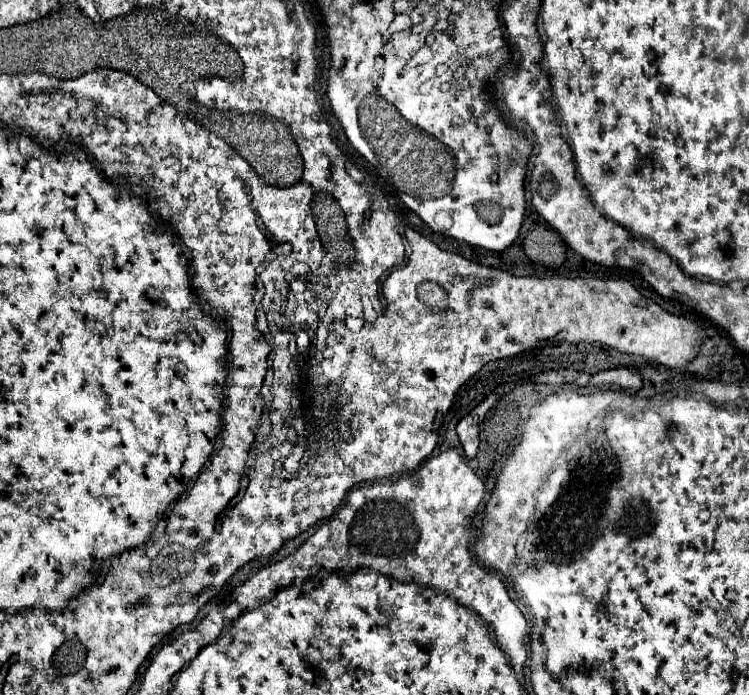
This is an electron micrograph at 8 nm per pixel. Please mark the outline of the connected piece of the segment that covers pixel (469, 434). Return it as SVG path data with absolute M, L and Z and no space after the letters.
M466 415L458 423L456 433L460 437L460 443L462 443L462 449L464 449L466 457L474 459L476 453L478 453L478 427L472 423L472 415Z

